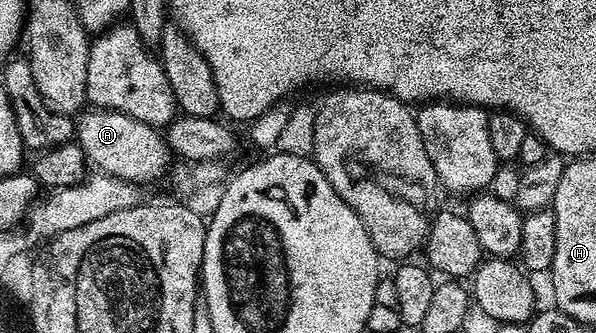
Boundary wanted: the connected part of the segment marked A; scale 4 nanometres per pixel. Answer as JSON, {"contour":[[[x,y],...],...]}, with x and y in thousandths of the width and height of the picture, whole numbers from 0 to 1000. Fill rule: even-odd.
{"contour":[[[196,327],[139,330],[128,357],[131,360],[131,408],[128,408],[128,426],[131,438],[136,441],[138,456],[143,459],[146,480],[149,480],[156,498],[158,489],[164,498],[159,505],[163,505],[169,523],[201,532],[216,550],[247,556],[245,550],[262,547],[263,538],[284,508],[289,456],[285,450],[285,432],[279,426],[270,402],[263,405],[248,372],[237,369],[232,357],[237,354]]]}

